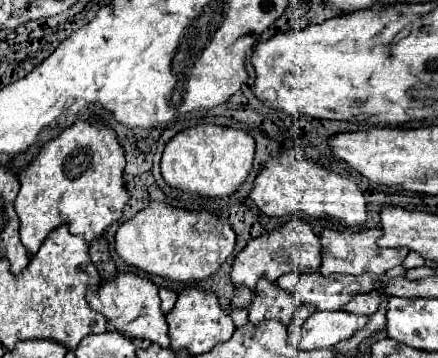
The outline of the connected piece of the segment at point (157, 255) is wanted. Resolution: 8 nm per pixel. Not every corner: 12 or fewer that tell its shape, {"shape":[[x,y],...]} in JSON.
{"shape":[[151,202],[115,234],[119,258],[199,284],[235,248],[229,222]]}

